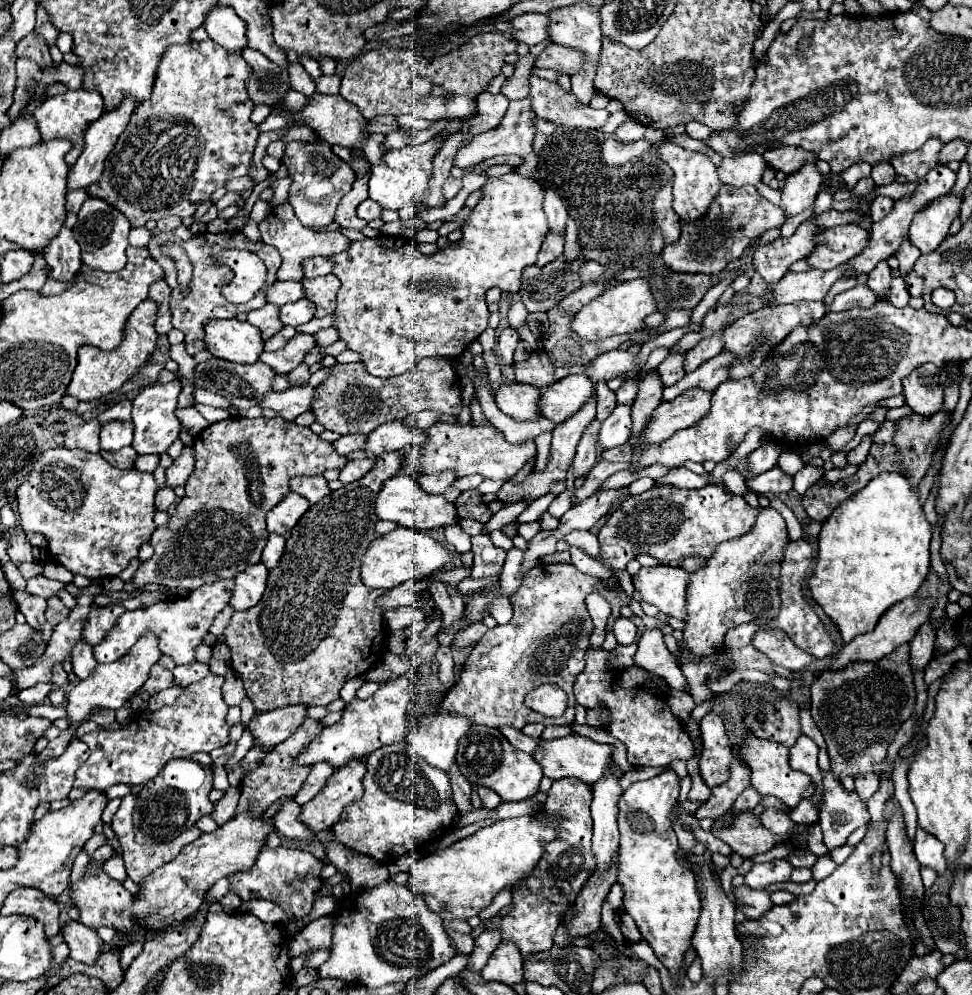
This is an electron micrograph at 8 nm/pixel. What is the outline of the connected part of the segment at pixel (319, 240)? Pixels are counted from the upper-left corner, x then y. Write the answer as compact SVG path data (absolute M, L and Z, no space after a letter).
M281 203L277 205L269 217L265 221L259 223L259 231L261 231L261 239L267 245L273 245L279 255L283 257L283 263L277 271L277 279L279 281L289 281L289 279L303 279L303 261L311 259L315 255L325 255L331 257L335 253L341 253L343 249L351 247L351 241L341 233L341 231L313 231L305 225L301 225L291 209L291 203Z

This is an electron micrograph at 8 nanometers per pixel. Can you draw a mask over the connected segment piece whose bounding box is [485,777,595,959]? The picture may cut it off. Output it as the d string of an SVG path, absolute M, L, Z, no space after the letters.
M575 777L553 781L553 787L549 789L549 797L541 813L557 813L561 817L559 841L549 843L545 855L535 865L531 877L521 879L515 885L511 913L503 917L497 915L485 921L485 931L497 927L501 933L501 941L515 943L523 959L541 951L549 951L553 947L553 935L561 925L565 911L573 905L577 893L581 893L585 881L595 871L595 857L589 849L593 835L593 819L589 813L591 799L591 787L587 787L587 783Z

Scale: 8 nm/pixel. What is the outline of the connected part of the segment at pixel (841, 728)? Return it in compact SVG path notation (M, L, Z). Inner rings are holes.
M907 643L899 645L893 653L889 653L887 657L875 663L855 663L839 671L823 671L811 685L811 717L825 737L833 775L837 779L845 775L853 777L857 773L869 773L873 763L883 761L901 723L909 719L913 711L915 711L915 685L913 685L913 673L909 667Z

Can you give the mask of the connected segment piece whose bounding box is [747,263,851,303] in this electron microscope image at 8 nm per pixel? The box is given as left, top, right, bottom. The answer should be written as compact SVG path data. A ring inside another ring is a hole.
M843 263L835 269L821 271L821 269L809 269L805 273L793 273L789 271L777 285L765 285L759 275L751 277L751 283L747 287L753 295L775 295L775 303L795 303L795 301L823 301L833 283L841 277L851 273L851 265Z

